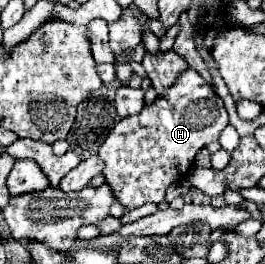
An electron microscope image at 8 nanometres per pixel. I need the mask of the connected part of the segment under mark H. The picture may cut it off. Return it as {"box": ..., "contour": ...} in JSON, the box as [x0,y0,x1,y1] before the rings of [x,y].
{"box":[97,67,229,209],"contour":[[[187,67],[165,93],[159,93],[139,115],[121,119],[101,143],[97,155],[105,163],[103,173],[115,199],[127,209],[137,209],[145,203],[161,203],[171,183],[187,179],[197,151],[217,141],[227,125],[229,115],[223,101],[195,69]]]}

